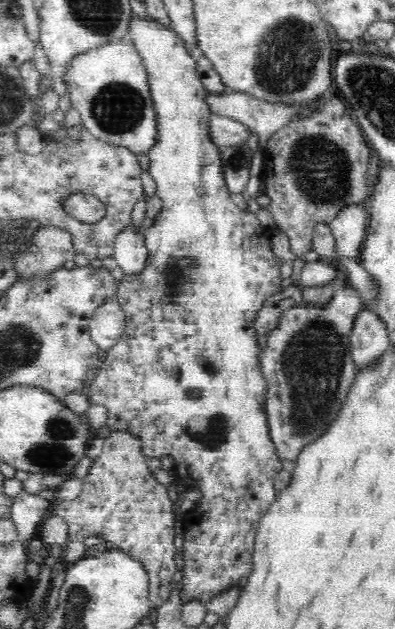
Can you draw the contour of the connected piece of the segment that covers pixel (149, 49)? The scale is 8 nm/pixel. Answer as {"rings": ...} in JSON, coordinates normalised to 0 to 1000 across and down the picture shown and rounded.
{"rings":[[[339,27],[327,40],[329,67],[349,79],[352,89],[367,99],[375,119],[375,140],[382,149],[387,178],[392,178],[395,219],[377,235],[377,269],[382,281],[392,286],[392,310],[410,321],[410,334],[395,343],[382,359],[365,362],[367,393],[375,405],[365,423],[342,434],[314,436],[294,453],[299,480],[319,501],[319,515],[301,539],[278,553],[266,556],[258,585],[246,599],[230,604],[223,634],[235,642],[261,642],[271,650],[268,680],[276,687],[304,685],[337,692],[352,700],[357,725],[367,731],[405,730],[428,723],[443,734],[443,742],[430,758],[446,760],[461,773],[491,776],[509,784],[509,793],[496,797],[486,811],[473,817],[463,847],[463,917],[458,917],[461,957],[504,955],[524,960],[565,940],[577,940],[600,928],[613,917],[625,917],[638,909],[638,879],[643,857],[651,849],[658,827],[676,817],[684,803],[696,797],[704,781],[694,777],[694,760],[714,747],[709,727],[699,723],[699,711],[684,696],[676,655],[671,650],[671,628],[676,607],[661,583],[661,552],[651,547],[646,514],[651,498],[666,491],[671,479],[716,461],[716,444],[727,431],[711,412],[686,397],[686,375],[694,366],[673,364],[656,356],[648,340],[635,340],[610,332],[585,318],[585,305],[572,296],[565,278],[567,259],[559,256],[562,234],[539,226],[532,191],[537,170],[524,157],[527,145],[511,134],[499,114],[496,95],[484,91],[468,67],[443,49],[423,46],[415,40],[387,30],[354,30]]]}

